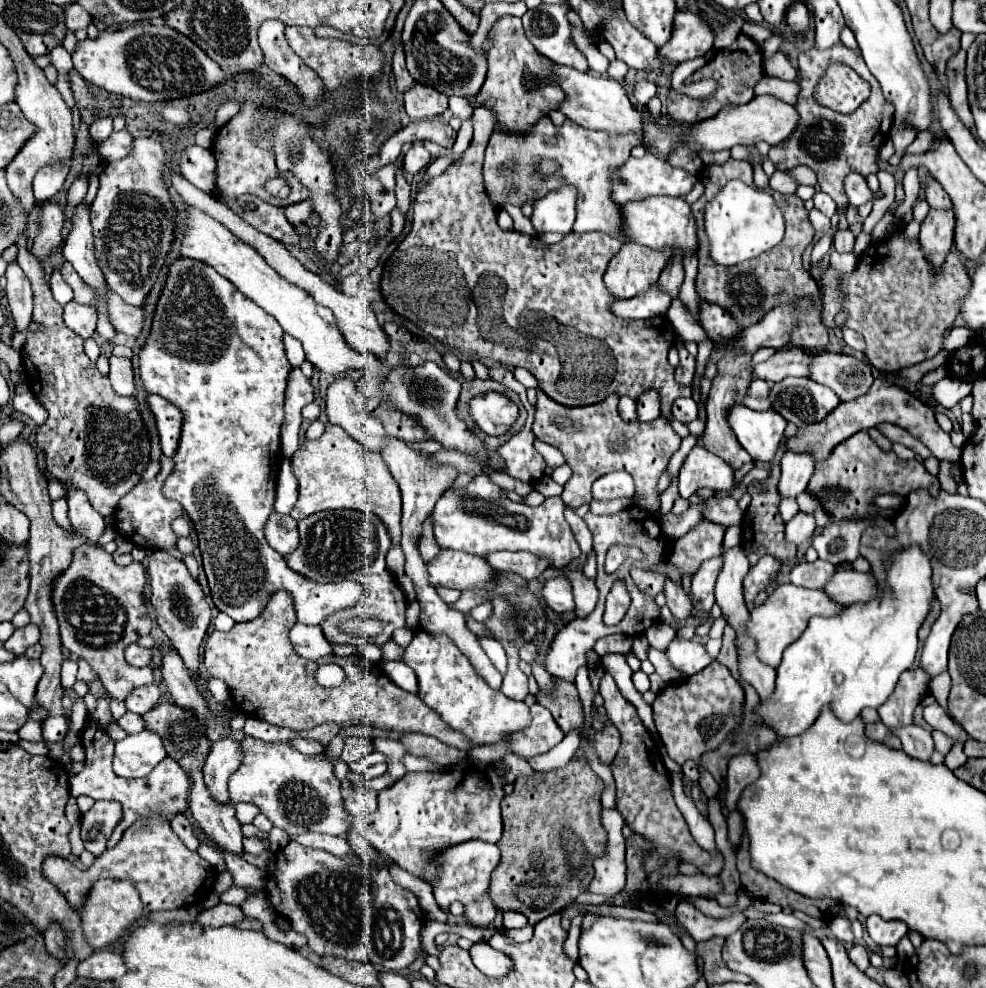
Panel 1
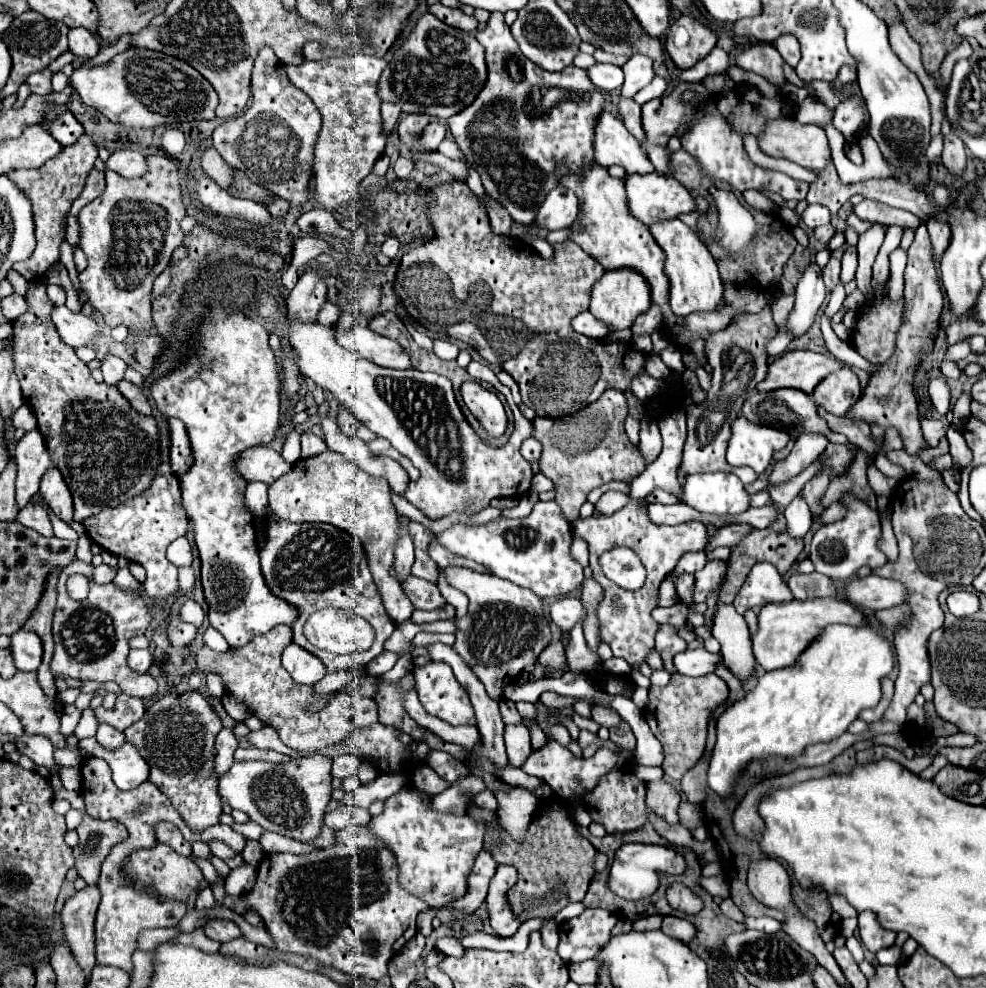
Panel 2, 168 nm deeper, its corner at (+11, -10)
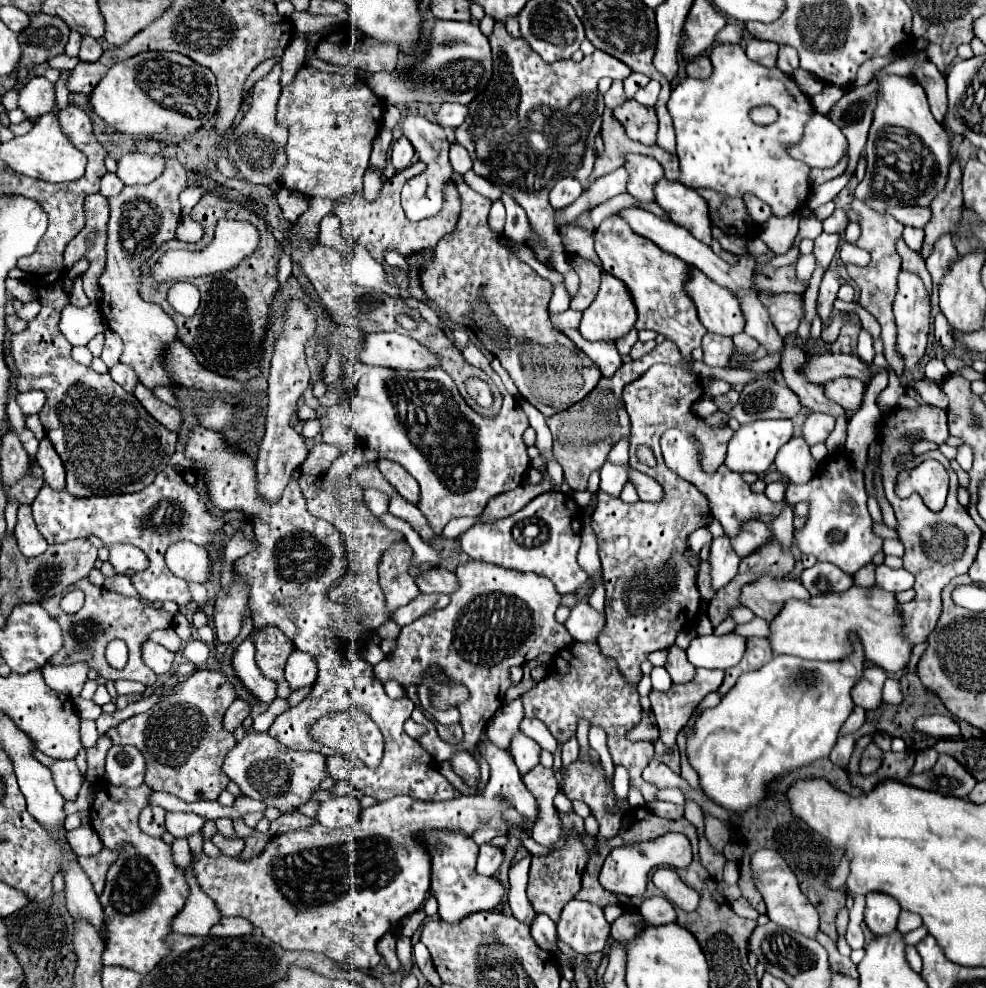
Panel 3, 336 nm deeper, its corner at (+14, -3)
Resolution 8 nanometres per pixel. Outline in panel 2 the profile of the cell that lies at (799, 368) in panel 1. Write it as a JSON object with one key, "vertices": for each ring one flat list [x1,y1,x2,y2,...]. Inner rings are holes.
{"vertices":[[793,350,769,362,769,372,763,382,759,382,759,392,771,392,777,388,797,388,811,392,831,370,839,370,843,364,835,358]]}

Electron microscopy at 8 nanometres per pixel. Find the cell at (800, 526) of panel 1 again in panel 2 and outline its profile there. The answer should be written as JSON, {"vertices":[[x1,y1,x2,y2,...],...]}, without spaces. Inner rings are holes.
{"vertices":[[799,496,785,508,785,520,787,520,787,534,791,538,803,538,813,524,811,510,807,510,807,504]]}

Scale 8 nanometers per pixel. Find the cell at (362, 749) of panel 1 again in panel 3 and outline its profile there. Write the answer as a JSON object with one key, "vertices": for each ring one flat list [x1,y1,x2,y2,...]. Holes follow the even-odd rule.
{"vertices":[[332,755,332,757,326,757,326,769,328,769,328,777,332,779,348,779,350,775,350,761,342,755]]}

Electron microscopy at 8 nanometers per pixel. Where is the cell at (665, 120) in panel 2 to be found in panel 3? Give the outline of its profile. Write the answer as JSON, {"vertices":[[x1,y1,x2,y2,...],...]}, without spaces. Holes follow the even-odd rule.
{"vertices":[[630,99,622,107,614,109,614,117,622,123,626,135,632,141,640,141,644,145,656,143,656,131,658,131,658,119,654,109,648,109,640,105,638,101]]}

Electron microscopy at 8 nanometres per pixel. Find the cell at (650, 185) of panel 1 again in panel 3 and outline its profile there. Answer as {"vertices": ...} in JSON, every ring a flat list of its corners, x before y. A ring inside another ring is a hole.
{"vertices":[[660,179,660,183,656,183,656,203,676,225,686,227,696,239,710,245,712,233,706,201,694,189,684,187,678,181]]}

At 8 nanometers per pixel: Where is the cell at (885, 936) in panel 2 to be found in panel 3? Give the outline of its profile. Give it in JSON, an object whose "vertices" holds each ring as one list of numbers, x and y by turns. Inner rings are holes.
{"vertices":[[872,891,866,895,864,921,874,935,892,933,892,929,896,929,898,915,900,915,900,905,894,897,878,891]]}

